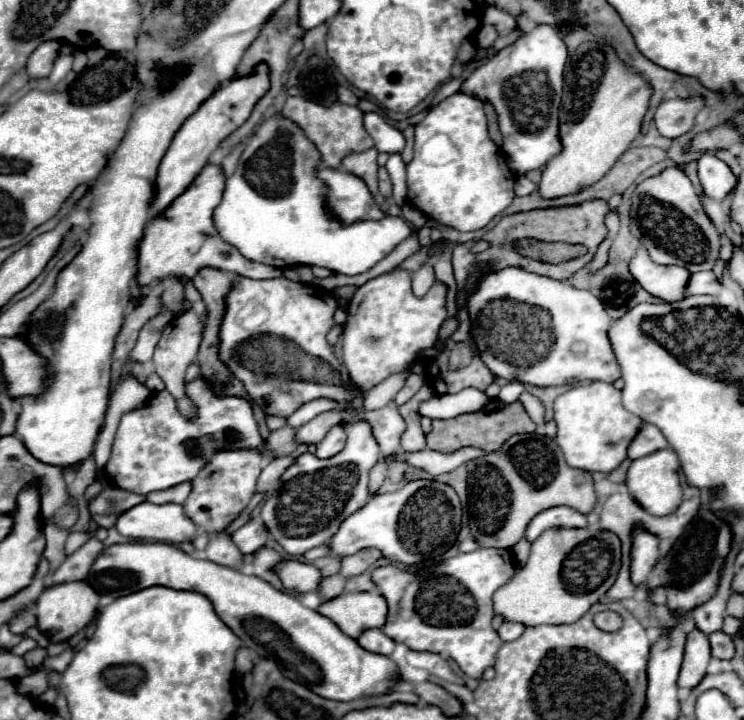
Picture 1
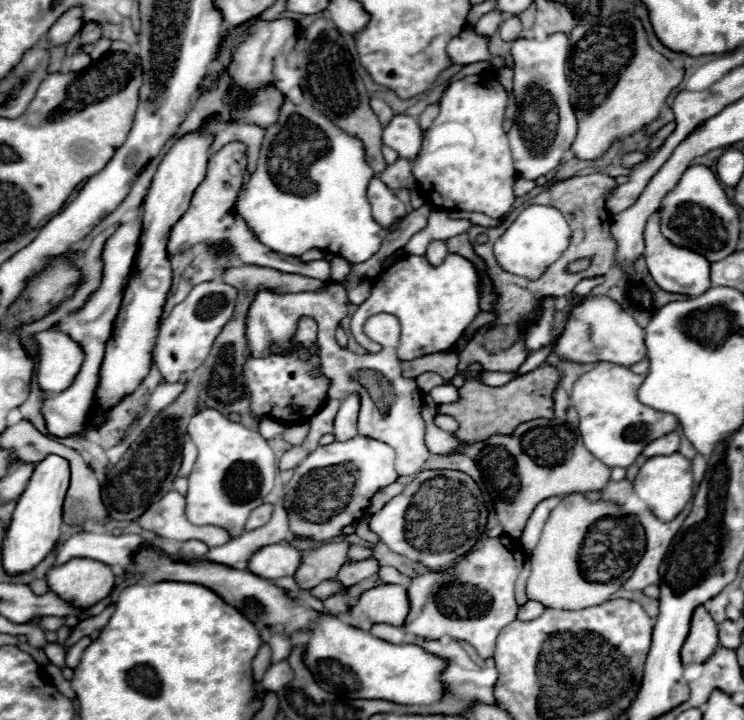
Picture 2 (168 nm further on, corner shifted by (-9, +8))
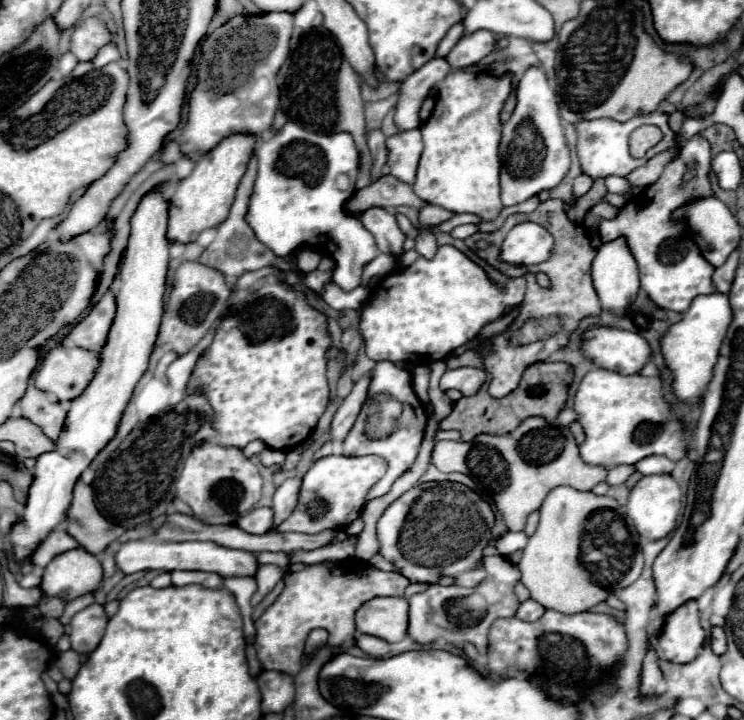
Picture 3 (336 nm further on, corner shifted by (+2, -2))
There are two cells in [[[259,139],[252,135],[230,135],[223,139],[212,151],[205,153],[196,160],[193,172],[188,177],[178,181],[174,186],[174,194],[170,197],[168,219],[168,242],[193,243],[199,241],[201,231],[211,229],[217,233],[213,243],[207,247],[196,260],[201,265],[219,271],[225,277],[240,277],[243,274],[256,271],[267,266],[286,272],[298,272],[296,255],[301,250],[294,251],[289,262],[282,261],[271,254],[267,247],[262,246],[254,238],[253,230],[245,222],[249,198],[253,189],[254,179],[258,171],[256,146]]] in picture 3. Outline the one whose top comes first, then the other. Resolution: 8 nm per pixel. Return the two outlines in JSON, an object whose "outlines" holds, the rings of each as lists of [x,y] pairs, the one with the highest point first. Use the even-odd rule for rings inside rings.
{"outlines":[[[[230,135],[223,139],[212,151],[205,153],[196,160],[193,172],[188,177],[178,181],[174,186],[174,194],[170,197],[170,211],[168,219],[168,242],[193,243],[199,241],[201,231],[212,231],[227,220],[232,207],[235,190],[239,180],[246,170],[246,164],[256,152],[259,139],[252,135]]],[[[254,153],[253,156],[250,156],[248,164],[246,164],[245,173],[239,180],[227,220],[215,229],[214,233],[217,233],[217,237],[213,239],[213,243],[211,243],[209,247],[205,245],[203,253],[196,260],[196,262],[201,265],[206,265],[206,267],[211,267],[211,269],[219,271],[219,273],[225,277],[238,278],[247,272],[256,271],[267,266],[286,272],[299,271],[296,266],[296,255],[298,255],[301,250],[294,251],[289,262],[282,261],[280,258],[277,258],[276,255],[271,254],[267,247],[262,246],[262,243],[258,242],[257,239],[254,238],[253,230],[250,230],[249,224],[245,222],[245,214],[248,209],[249,198],[253,189],[257,171],[258,159]]]]}

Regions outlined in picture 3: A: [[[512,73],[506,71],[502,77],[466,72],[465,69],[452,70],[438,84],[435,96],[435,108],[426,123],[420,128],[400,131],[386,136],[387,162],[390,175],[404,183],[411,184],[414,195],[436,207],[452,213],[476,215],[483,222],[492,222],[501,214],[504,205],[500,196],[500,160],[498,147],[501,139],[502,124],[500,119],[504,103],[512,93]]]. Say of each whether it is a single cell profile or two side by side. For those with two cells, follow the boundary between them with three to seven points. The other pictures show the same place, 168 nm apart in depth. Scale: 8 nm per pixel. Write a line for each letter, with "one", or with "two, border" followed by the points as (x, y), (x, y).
A: two, border (420, 128), (419, 132), (423, 148), (412, 184)

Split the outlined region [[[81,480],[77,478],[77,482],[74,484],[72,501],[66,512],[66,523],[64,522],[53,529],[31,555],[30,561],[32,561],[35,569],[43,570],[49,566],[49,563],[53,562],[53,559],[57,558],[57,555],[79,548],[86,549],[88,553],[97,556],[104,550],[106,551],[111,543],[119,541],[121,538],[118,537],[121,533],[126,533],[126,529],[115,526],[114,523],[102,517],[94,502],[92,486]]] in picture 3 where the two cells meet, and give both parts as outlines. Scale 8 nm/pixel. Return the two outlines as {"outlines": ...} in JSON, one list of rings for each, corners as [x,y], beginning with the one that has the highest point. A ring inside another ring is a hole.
{"outlines":[[[[77,478],[74,484],[72,501],[66,512],[66,530],[80,548],[97,556],[111,543],[119,541],[119,535],[126,533],[126,529],[102,517],[94,502],[92,486],[81,480]]],[[[66,523],[60,524],[56,529],[53,529],[47,538],[39,544],[31,555],[30,561],[37,570],[49,566],[57,555],[65,554],[66,551],[79,549],[79,543],[71,535],[67,534]]]]}

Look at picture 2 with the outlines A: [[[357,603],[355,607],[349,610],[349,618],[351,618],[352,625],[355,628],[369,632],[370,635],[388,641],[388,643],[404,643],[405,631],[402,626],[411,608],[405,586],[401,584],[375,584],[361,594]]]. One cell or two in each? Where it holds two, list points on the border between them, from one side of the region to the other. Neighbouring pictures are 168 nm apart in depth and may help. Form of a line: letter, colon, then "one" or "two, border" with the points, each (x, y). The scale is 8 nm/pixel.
A: two, border (401, 628), (393, 624), (379, 622), (374, 624), (369, 631)

